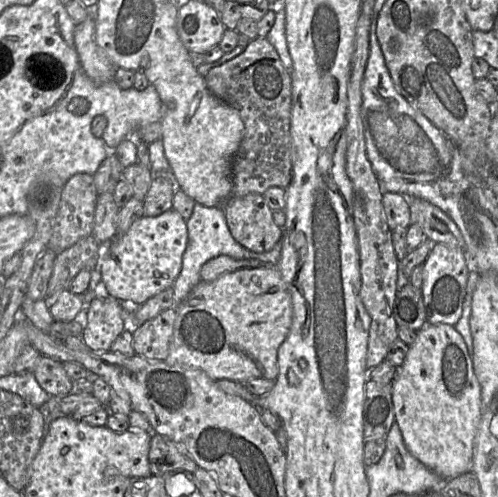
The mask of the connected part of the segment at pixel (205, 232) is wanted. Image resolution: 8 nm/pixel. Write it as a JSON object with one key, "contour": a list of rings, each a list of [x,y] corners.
{"contour":[[[195,203],[191,217],[186,221],[188,230],[188,242],[182,257],[182,268],[179,276],[173,284],[174,305],[179,305],[185,300],[190,291],[201,281],[200,271],[202,266],[209,260],[220,255],[230,256],[234,259],[255,259],[263,265],[276,266],[281,257],[283,237],[277,242],[275,247],[262,253],[249,251],[242,247],[232,237],[225,218],[222,207],[206,207]]]}

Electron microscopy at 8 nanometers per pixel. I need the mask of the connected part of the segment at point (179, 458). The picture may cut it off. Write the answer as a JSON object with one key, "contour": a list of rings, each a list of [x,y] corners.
{"contour":[[[152,433],[148,458],[152,475],[177,470],[193,474],[198,467],[194,460],[179,452],[172,440],[157,433]]]}

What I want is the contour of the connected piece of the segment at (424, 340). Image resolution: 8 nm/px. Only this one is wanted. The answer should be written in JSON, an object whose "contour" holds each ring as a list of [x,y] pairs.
{"contour":[[[426,323],[419,331],[416,332],[416,339],[409,346],[408,353],[403,364],[397,367],[397,373],[392,382],[392,403],[394,408],[394,421],[399,426],[402,434],[403,442],[408,452],[421,462],[429,470],[436,473],[445,480],[449,480],[471,471],[471,465],[474,453],[474,440],[476,437],[480,417],[481,417],[481,393],[480,384],[475,376],[471,356],[462,336],[455,330],[453,326],[447,324],[428,324]]]}

